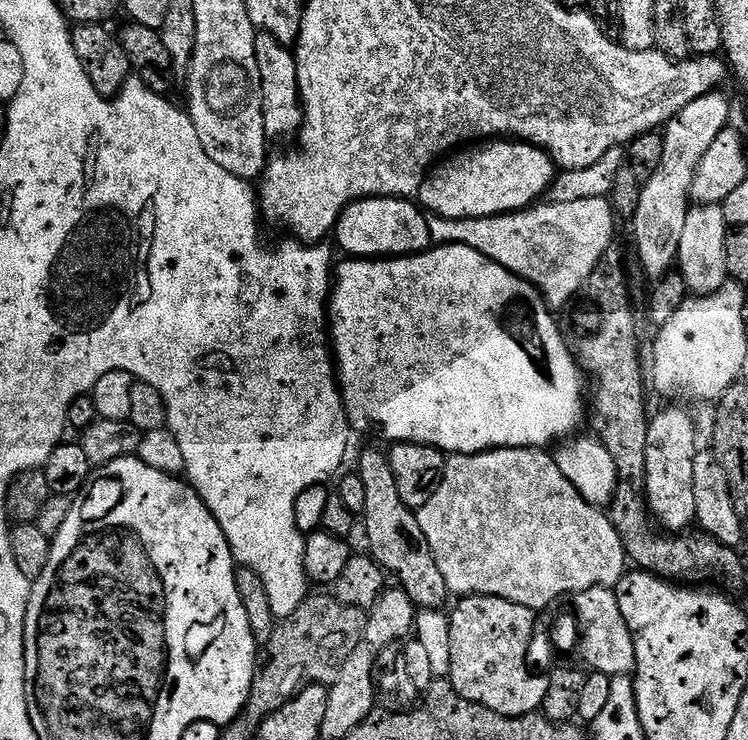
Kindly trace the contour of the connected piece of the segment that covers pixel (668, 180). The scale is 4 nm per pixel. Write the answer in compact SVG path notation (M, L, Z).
M723 91L707 92L702 98L687 104L681 112L672 117L663 129L664 149L662 150L662 163L658 165L658 170L649 180L643 181L640 192L640 201L636 204L636 213L632 216L632 232L636 235L636 252L640 255L640 264L644 267L646 275L652 282L659 282L673 271L680 255L680 243L682 242L682 230L686 226L688 209L690 207L690 193L694 174L702 162L706 150L714 143L714 138L722 134L728 127L728 115L732 108L728 105L728 100L723 96Z

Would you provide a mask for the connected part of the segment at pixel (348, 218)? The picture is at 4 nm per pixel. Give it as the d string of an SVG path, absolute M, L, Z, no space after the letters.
M372 196L369 200L354 201L337 220L334 236L352 258L417 256L434 244L428 216L411 199L398 196Z

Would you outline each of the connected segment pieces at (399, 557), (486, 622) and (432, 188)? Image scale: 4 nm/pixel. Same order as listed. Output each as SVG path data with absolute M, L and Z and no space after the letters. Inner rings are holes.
M366 449L360 456L358 471L362 483L366 485L366 510L362 514L362 528L364 524L368 544L372 547L371 555L389 573L396 572L400 579L397 580L399 587L407 592L413 604L420 608L440 608L443 600L450 596L446 578L442 578L438 562L434 562L430 542L426 542L426 534L422 534L422 526L418 526L415 511L402 502L402 494L398 494L398 482L394 482L394 470L390 470L387 451Z
M468 594L461 600L464 601L450 612L450 654L454 654L454 658L450 658L447 677L452 681L454 690L470 702L481 703L482 706L489 707L490 710L498 710L498 714L507 716L521 716L527 712L543 709L544 699L548 696L548 676L541 674L537 680L534 680L526 676L530 662L522 662L522 666L516 662L504 662L508 660L508 642L516 644L518 640L518 628L530 629L530 614L533 609L514 600L487 594Z
M496 138L483 147L457 151L437 163L424 178L418 204L425 213L451 220L505 216L507 212L533 207L549 191L557 175L557 165L544 149L519 138Z

